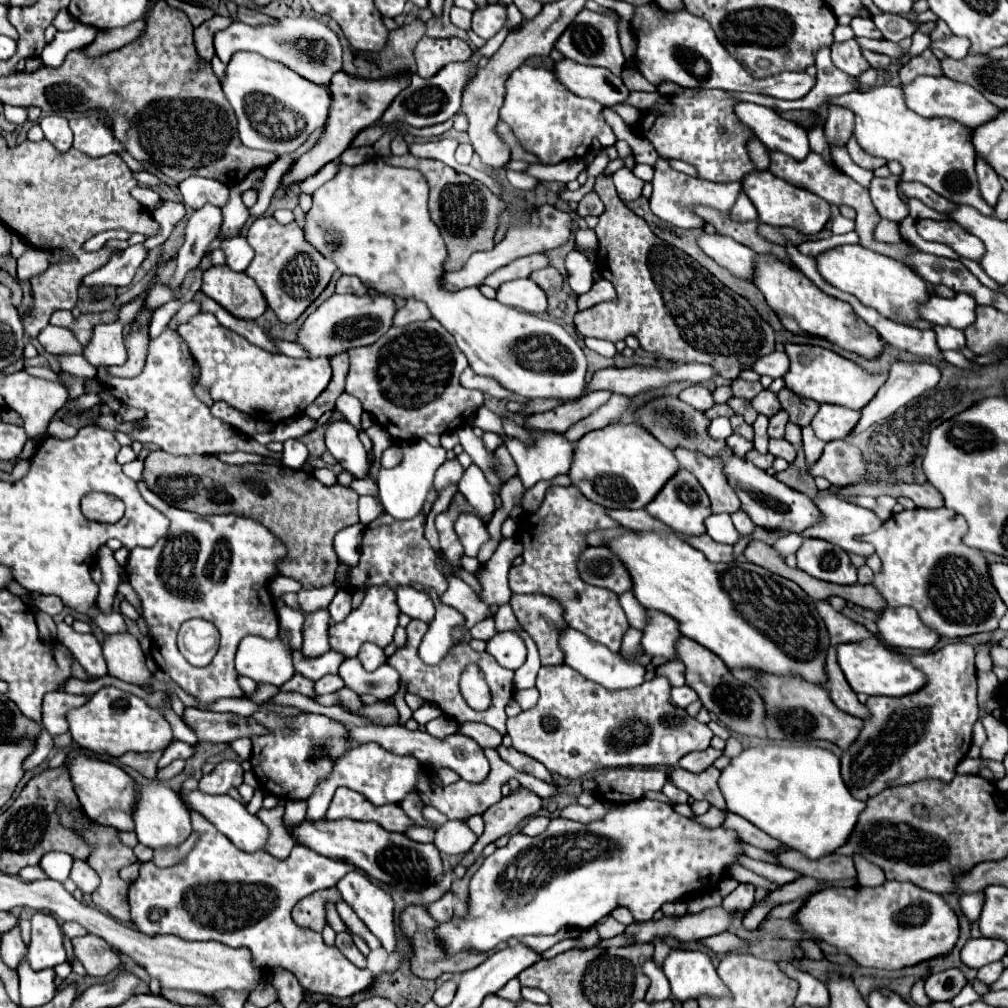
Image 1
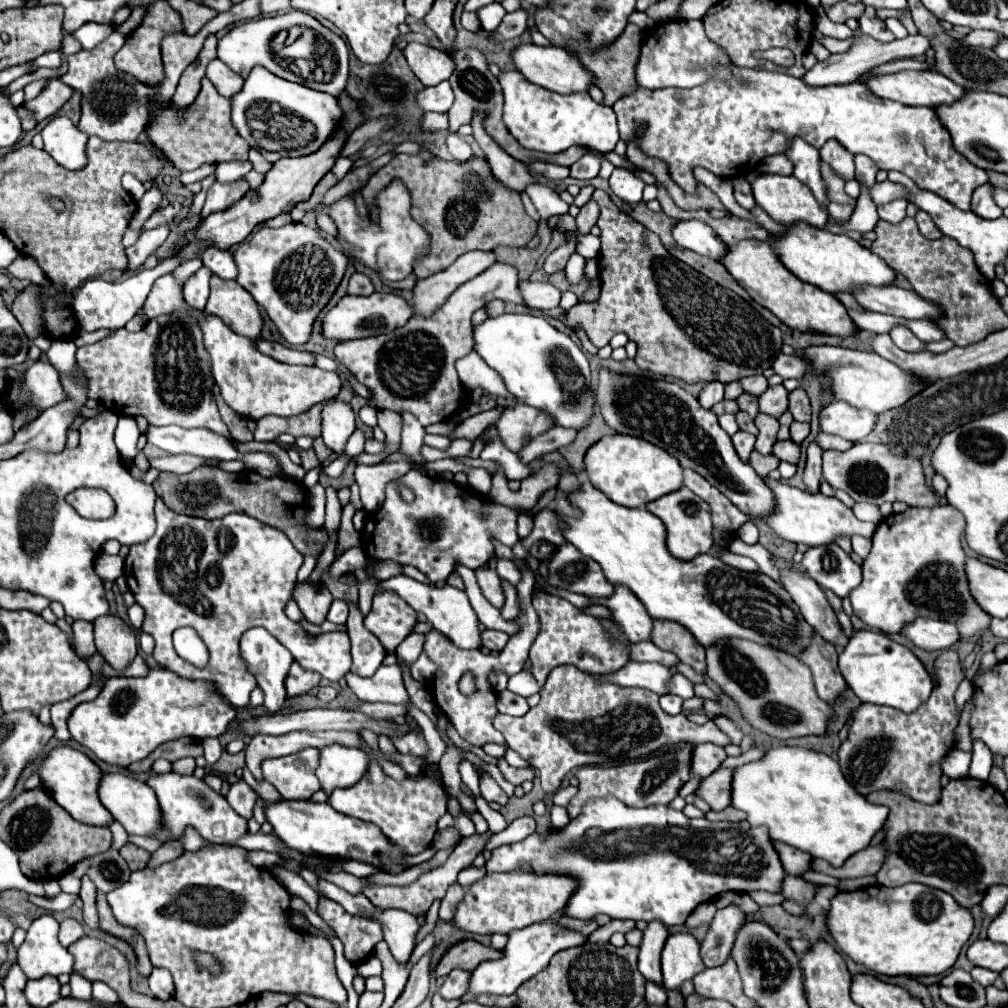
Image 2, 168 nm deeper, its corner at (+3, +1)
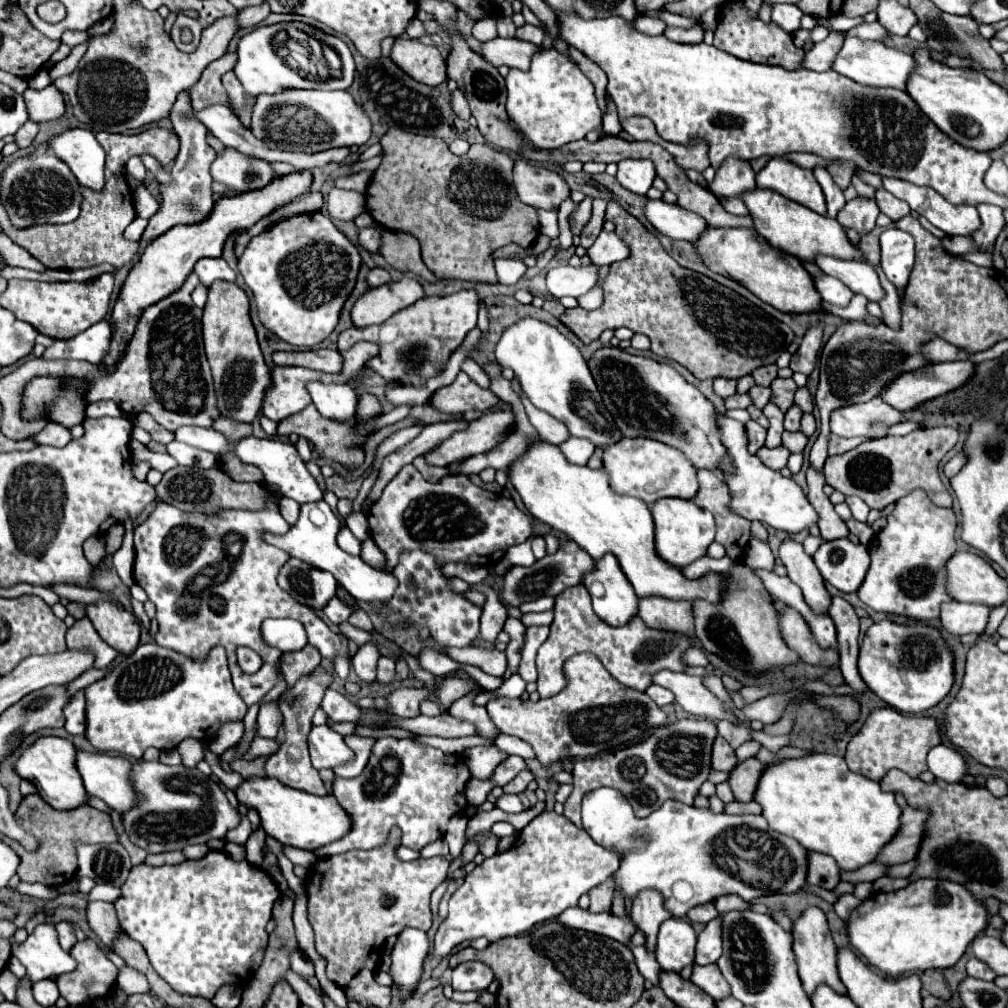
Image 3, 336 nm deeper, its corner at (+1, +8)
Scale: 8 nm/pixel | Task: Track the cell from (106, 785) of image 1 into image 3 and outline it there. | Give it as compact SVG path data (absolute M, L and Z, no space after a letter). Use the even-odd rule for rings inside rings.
M41 737L31 747L27 747L15 763L15 771L23 777L33 781L39 795L53 807L53 809L77 809L79 805L87 803L87 791L83 789L83 779L75 769L75 753L77 747L69 739L61 737Z

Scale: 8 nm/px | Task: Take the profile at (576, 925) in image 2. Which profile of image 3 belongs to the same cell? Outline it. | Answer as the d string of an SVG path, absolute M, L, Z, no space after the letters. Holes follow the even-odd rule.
M607 879L605 883L591 889L591 913L611 911L611 899L613 899L613 883Z

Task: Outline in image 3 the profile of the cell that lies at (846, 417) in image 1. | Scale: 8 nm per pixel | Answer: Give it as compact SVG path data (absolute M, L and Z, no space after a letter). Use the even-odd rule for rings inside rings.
M875 397L865 403L835 409L831 413L831 433L839 437L883 437L885 429L899 421L903 421L901 411L889 407L879 397Z

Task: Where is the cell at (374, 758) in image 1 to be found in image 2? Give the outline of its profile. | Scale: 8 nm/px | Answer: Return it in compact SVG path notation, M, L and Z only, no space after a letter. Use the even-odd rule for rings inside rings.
M329 744L319 750L319 766L315 776L321 782L321 788L331 794L335 788L347 788L357 784L367 772L369 758L359 748L347 748L341 744Z

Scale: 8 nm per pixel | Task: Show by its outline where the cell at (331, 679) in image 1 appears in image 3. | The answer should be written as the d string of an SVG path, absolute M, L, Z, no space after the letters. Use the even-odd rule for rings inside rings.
M327 689L321 701L323 711L335 721L335 723L343 723L343 721L351 721L357 723L359 721L359 709L355 703L351 703L345 695L341 695L335 689Z

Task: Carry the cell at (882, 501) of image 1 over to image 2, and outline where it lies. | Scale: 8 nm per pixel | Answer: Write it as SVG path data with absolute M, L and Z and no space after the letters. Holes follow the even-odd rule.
M855 504L851 510L853 510L853 514L855 514L859 520L875 522L875 524L881 522L881 514L879 514L879 508L877 508L877 506L871 506L871 504Z

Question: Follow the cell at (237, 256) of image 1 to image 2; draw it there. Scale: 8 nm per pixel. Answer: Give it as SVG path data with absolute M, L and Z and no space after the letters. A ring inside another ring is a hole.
M207 248L201 254L203 266L211 270L211 274L223 278L223 280L235 280L237 278L237 266L233 264L233 256L229 250L219 250L219 248Z

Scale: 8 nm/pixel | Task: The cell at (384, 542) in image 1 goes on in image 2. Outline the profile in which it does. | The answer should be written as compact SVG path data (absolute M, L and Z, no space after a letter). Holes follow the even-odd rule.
M409 472L401 478L395 478L387 484L385 488L385 502L377 512L369 512L367 520L365 520L365 528L363 528L363 546L367 556L375 558L375 560L395 560L399 564L411 564L417 570L421 570L423 574L427 574L431 578L433 584L445 582L447 576L455 570L457 564L461 566L469 566L471 570L481 568L483 564L487 564L487 560L493 556L495 546L493 540L505 544L505 546L513 547L513 544L519 540L517 536L517 510L491 502L487 498L483 498L479 492L471 490L469 486L459 486L451 480L441 480L441 478L429 478L429 476L421 476L419 472ZM403 482L405 486L409 486L413 490L413 494L417 496L411 504L403 502L399 496L399 484Z

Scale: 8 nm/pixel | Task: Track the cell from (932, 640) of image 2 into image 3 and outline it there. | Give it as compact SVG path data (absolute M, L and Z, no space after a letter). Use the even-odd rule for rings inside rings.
M947 603L941 609L939 623L941 629L945 629L949 635L961 637L967 633L981 635L989 617L989 607L977 605L977 603Z

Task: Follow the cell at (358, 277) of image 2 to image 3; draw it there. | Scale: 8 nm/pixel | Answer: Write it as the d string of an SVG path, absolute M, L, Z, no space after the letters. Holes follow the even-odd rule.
M375 267L375 269L371 269L371 271L367 273L367 285L369 285L369 287L381 287L381 285L385 285L385 283L389 283L389 281L391 281L391 277L389 277L389 273L387 273L385 269Z

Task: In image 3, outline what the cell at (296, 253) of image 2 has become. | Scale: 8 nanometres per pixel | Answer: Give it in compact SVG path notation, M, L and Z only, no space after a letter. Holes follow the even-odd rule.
M319 211L283 219L267 231L251 237L237 263L247 287L253 293L261 323L271 329L279 339L299 347L313 347L335 329L339 321L339 311L355 287L359 265L361 257L355 245L331 223L327 215Z

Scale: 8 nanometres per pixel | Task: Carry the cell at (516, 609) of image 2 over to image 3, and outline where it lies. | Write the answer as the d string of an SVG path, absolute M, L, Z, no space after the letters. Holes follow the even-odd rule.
M541 597L539 601L529 601L529 603L519 605L519 609L521 609L521 613L529 613L529 611L539 613L539 611L549 611L553 607L553 603L555 603L553 597Z

